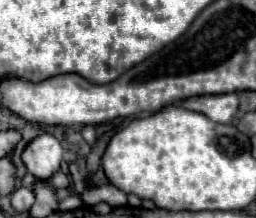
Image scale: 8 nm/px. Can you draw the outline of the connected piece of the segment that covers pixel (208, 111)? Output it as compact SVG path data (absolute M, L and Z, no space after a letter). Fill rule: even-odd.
M236 92L220 96L200 96L184 102L188 110L200 112L218 124L232 124L240 112L240 98Z

